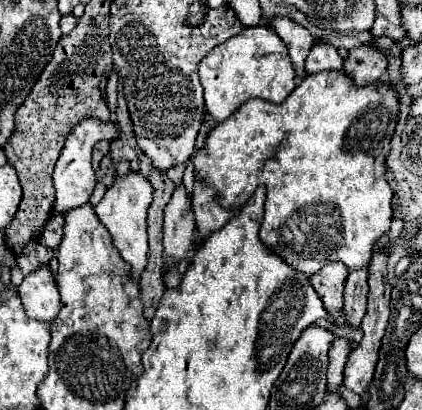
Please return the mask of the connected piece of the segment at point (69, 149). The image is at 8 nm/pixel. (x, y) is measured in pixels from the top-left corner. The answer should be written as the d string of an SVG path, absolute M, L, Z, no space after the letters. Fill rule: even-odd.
M81 119L67 135L67 141L63 145L63 151L55 163L55 171L53 171L53 187L55 187L55 203L53 203L53 211L55 213L63 213L67 209L73 207L81 207L89 201L93 187L97 185L95 179L95 171L91 167L91 149L97 141L105 139L105 141L113 141L117 139L121 133L119 125L113 121L99 121L99 119Z

